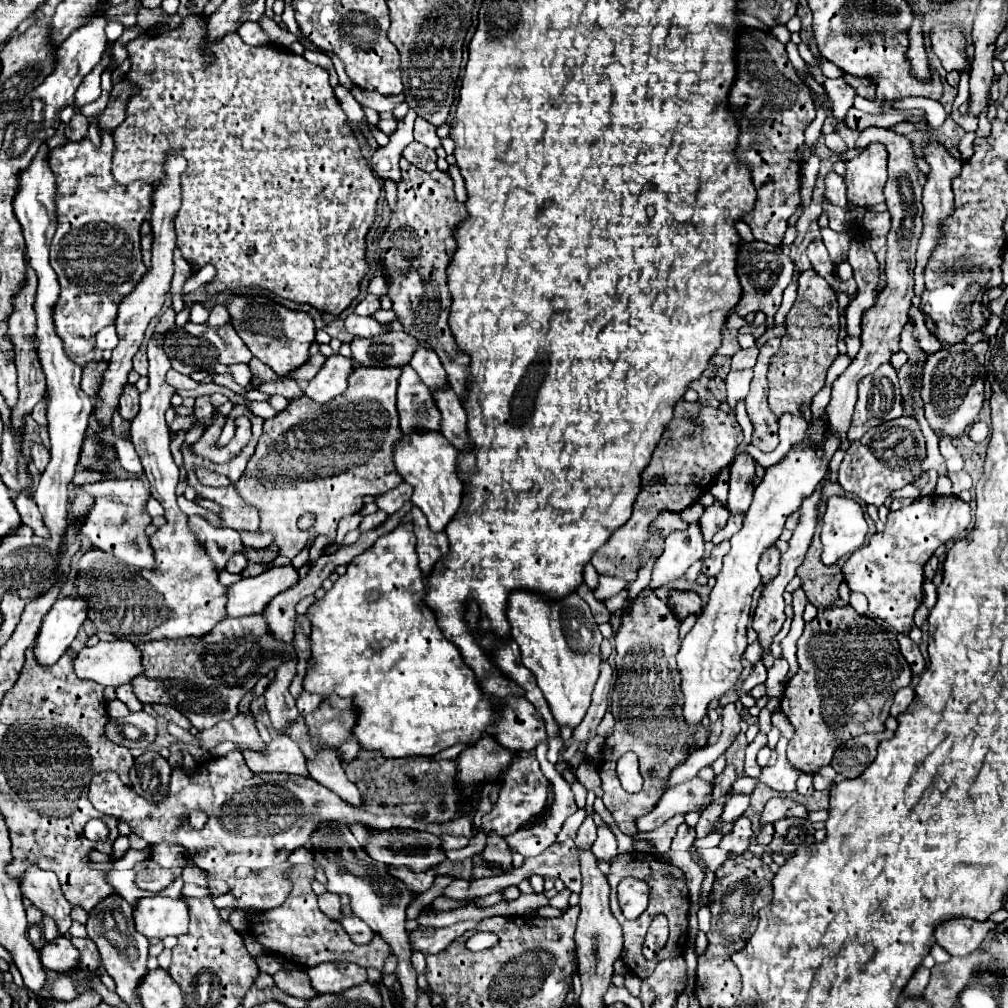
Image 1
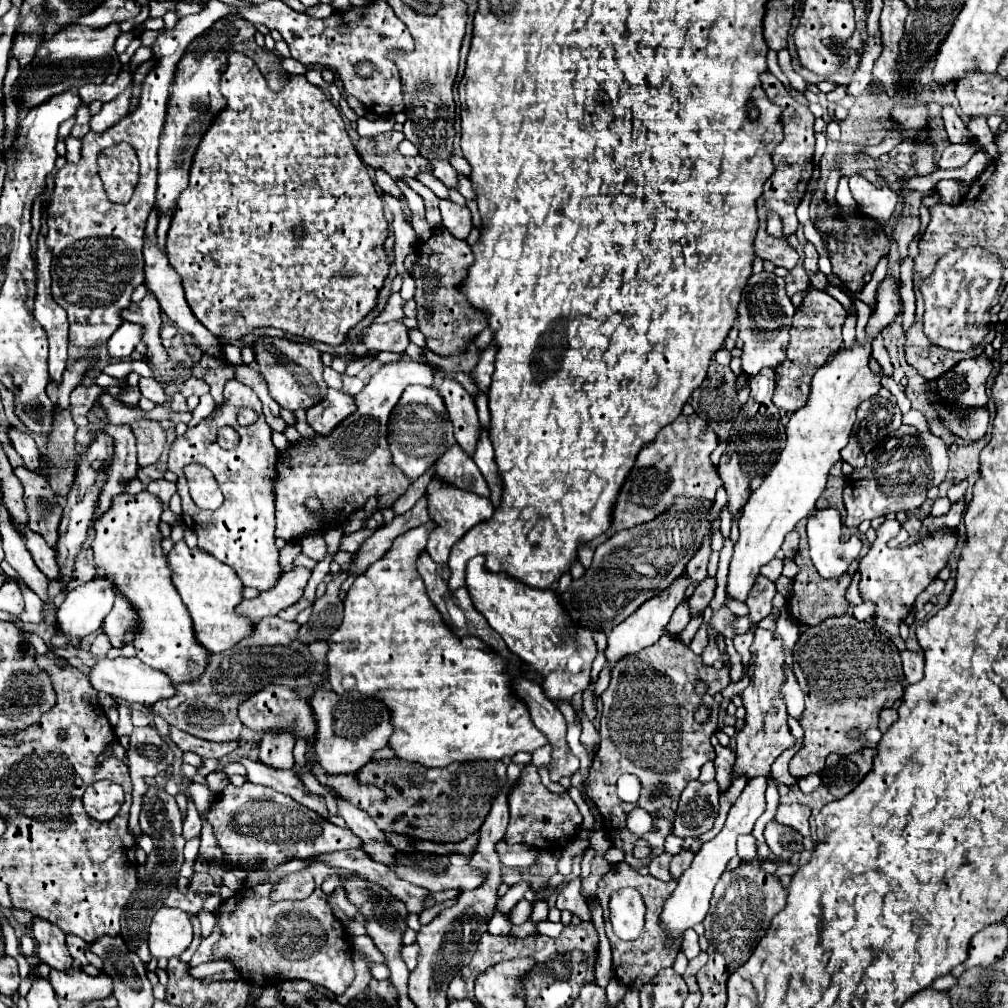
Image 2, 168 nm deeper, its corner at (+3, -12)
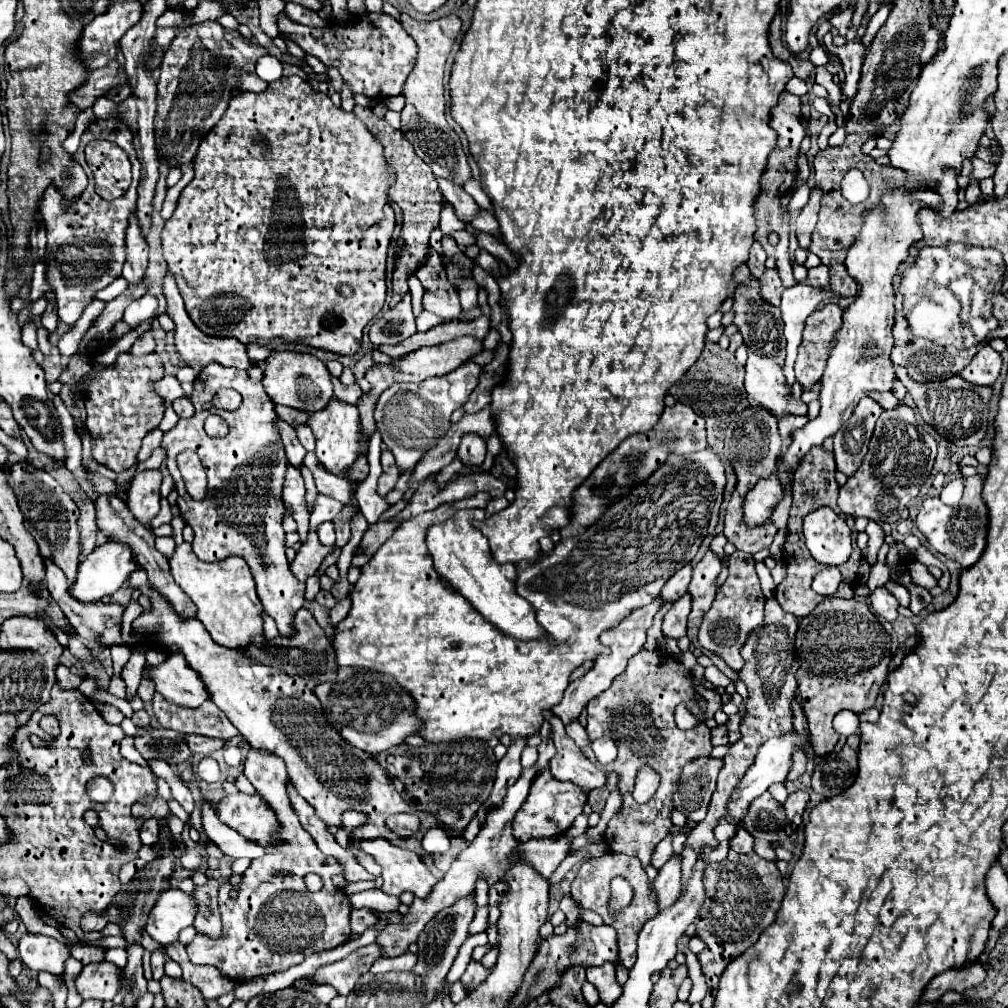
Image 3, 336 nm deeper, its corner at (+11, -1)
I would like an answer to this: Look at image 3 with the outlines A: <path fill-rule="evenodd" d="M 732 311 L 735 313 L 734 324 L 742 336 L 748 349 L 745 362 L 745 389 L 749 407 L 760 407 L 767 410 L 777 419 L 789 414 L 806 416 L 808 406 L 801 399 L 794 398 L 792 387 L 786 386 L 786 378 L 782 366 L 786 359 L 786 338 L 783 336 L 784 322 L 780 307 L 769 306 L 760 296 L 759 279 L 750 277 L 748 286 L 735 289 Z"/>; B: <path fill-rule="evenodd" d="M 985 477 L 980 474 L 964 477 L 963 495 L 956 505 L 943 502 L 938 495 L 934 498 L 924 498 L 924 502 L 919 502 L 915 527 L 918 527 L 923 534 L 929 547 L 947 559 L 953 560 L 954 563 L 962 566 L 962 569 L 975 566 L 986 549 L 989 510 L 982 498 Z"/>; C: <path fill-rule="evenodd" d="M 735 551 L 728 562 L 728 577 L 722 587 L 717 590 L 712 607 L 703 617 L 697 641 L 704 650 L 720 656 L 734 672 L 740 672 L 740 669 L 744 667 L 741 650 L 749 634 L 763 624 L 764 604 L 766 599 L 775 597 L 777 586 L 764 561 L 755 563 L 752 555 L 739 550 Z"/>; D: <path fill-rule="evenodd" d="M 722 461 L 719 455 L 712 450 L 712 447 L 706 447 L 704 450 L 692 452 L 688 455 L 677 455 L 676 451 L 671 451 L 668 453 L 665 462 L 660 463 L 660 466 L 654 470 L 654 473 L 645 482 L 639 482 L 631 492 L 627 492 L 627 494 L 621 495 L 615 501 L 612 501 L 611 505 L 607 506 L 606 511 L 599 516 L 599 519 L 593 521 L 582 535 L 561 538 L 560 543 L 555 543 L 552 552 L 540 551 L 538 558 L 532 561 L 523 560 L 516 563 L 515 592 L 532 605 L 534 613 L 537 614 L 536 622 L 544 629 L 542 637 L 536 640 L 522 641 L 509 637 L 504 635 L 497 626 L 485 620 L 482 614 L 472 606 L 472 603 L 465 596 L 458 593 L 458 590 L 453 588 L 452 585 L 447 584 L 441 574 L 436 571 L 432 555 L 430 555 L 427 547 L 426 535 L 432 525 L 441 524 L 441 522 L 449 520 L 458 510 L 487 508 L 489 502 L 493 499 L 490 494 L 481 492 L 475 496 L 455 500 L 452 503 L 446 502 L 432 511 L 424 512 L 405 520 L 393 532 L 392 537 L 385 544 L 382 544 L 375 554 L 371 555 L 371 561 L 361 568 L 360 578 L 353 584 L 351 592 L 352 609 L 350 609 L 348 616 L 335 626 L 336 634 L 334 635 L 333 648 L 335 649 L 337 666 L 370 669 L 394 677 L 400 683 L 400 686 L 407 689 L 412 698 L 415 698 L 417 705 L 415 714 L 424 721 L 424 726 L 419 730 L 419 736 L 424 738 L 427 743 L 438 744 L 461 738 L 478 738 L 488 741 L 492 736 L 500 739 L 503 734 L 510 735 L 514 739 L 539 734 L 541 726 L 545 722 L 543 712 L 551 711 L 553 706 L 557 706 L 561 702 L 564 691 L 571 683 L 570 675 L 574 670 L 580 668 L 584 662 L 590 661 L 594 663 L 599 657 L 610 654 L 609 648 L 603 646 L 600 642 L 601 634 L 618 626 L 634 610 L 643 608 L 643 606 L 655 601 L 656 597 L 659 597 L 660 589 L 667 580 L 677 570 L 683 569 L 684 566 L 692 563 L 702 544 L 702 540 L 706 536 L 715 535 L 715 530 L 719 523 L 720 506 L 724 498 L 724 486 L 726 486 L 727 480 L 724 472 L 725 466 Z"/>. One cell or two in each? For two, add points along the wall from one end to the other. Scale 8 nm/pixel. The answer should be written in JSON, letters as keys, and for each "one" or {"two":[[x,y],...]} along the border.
{"A":"one","B":"one","C":{"two":[[755,563],[754,569],[761,593],[767,598]]},"D":"one"}

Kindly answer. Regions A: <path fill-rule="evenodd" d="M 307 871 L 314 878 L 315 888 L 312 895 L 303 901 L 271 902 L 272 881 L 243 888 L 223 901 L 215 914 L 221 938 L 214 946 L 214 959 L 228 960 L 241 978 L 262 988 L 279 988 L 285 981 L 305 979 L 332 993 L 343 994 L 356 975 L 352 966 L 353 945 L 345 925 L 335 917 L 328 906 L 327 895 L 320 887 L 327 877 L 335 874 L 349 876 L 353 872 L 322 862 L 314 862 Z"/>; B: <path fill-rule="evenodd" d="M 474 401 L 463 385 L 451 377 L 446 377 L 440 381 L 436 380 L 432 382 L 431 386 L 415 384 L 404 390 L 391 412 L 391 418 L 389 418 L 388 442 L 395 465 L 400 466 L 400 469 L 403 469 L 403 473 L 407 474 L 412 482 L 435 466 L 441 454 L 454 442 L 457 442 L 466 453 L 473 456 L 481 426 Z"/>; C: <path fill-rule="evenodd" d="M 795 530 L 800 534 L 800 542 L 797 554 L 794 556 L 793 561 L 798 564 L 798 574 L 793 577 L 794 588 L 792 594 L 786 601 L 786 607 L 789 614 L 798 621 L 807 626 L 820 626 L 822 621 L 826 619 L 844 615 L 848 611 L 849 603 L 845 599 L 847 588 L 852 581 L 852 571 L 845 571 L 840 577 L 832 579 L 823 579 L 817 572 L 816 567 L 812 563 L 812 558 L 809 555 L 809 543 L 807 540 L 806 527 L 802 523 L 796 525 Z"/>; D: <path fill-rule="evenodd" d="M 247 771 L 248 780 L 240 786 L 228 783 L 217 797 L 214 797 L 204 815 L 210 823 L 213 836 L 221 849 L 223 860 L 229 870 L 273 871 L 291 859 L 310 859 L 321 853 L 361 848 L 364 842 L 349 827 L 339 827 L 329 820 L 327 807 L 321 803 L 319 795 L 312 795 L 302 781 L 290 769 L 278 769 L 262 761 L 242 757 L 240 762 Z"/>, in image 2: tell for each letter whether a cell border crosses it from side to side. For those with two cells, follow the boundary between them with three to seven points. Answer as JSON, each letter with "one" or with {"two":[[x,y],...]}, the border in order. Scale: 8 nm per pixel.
{"A":"one","B":{"two":[[430,387],[441,396],[456,441]]},"C":"one","D":{"two":[[247,781],[264,784],[287,794],[328,819]]}}

